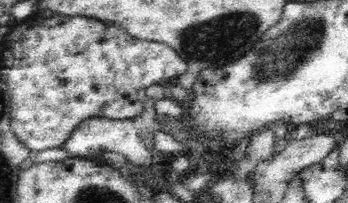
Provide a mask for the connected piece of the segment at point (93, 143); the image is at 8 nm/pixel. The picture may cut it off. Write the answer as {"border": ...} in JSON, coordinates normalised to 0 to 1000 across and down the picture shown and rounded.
{"border":[[[411,438],[399,443],[397,468],[414,517],[414,552],[402,557],[399,571],[353,591],[259,571],[259,581],[224,606],[224,631],[213,631],[213,650],[201,655],[201,680],[184,700],[181,729],[195,744],[193,768],[259,783],[270,768],[279,773],[290,744],[316,744],[351,759],[371,818],[399,818],[408,833],[440,818],[437,749],[417,719],[399,665],[411,650],[443,660],[443,645],[460,640],[448,581],[454,562],[448,557],[448,498],[417,468]]]}

